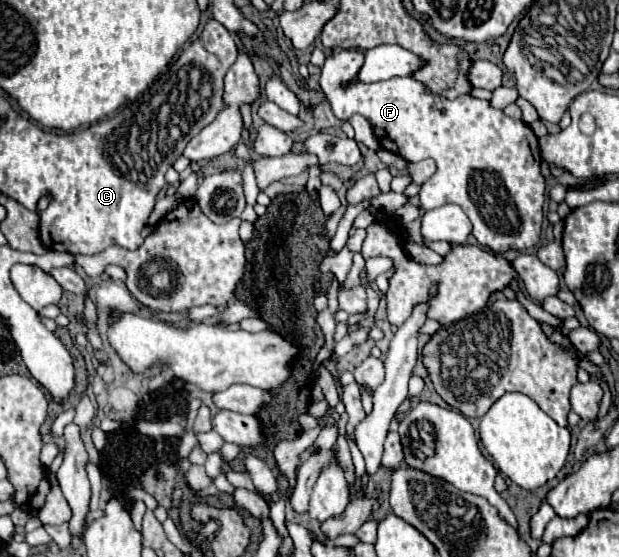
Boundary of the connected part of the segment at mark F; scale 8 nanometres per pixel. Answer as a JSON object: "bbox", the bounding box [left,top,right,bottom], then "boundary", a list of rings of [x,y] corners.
{"bbox":[321,50,545,254],"boundary":[[[339,50],[327,56],[321,68],[321,90],[325,92],[333,114],[339,120],[349,120],[353,114],[361,114],[373,128],[381,146],[407,162],[419,162],[433,158],[437,172],[421,186],[419,200],[423,208],[437,208],[443,204],[457,204],[463,208],[473,224],[473,236],[477,242],[493,254],[505,254],[509,250],[523,252],[539,242],[541,222],[543,222],[543,202],[545,202],[545,178],[541,176],[539,164],[539,142],[533,130],[523,122],[497,110],[489,100],[477,100],[469,94],[457,100],[447,100],[433,94],[425,84],[415,78],[393,78],[387,82],[365,84],[357,80],[363,66],[365,54],[361,50]]]}

